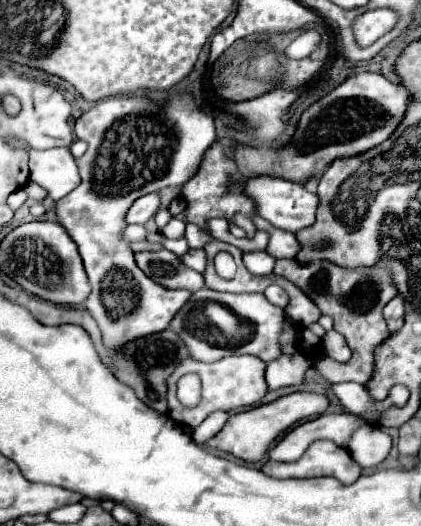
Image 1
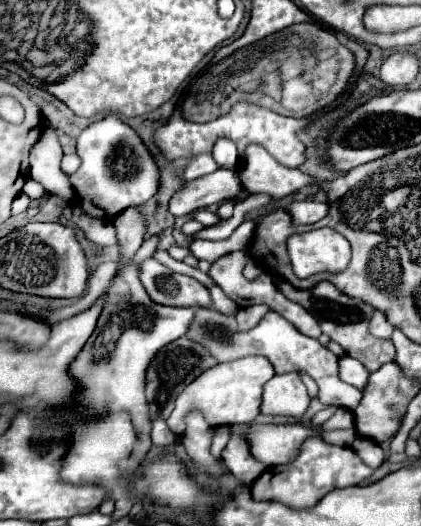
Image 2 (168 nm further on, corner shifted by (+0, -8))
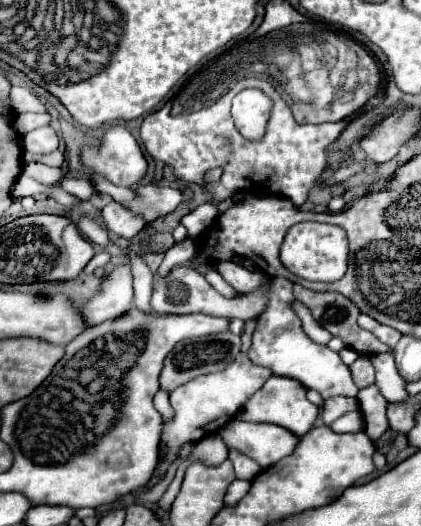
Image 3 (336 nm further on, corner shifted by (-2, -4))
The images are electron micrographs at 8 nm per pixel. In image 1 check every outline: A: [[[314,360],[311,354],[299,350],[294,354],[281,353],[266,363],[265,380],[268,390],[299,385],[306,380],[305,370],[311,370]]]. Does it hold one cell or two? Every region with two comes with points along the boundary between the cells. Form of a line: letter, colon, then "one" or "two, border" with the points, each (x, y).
A: one

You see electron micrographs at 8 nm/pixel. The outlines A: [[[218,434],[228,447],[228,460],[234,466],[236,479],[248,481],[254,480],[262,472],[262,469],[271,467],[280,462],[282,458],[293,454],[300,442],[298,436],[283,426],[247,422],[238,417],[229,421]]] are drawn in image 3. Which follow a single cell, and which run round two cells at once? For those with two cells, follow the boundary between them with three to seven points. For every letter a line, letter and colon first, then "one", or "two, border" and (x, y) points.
A: two, border (228, 449), (233, 447), (245, 453), (261, 469)

